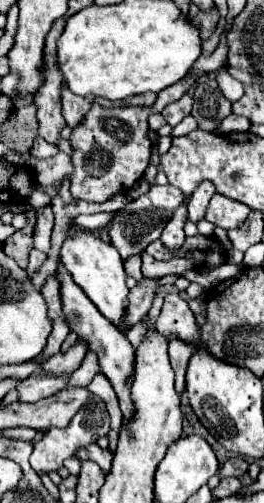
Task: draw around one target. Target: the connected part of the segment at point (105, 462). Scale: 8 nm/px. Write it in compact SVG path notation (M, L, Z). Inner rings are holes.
M93 443L93 445L85 447L85 451L79 451L77 455L79 455L79 457L89 457L91 461L95 461L95 463L103 469L103 473L105 473L105 475L107 475L107 473L109 473L109 469L111 469L113 451L111 451L111 449L103 449L103 447L99 447L97 443Z

